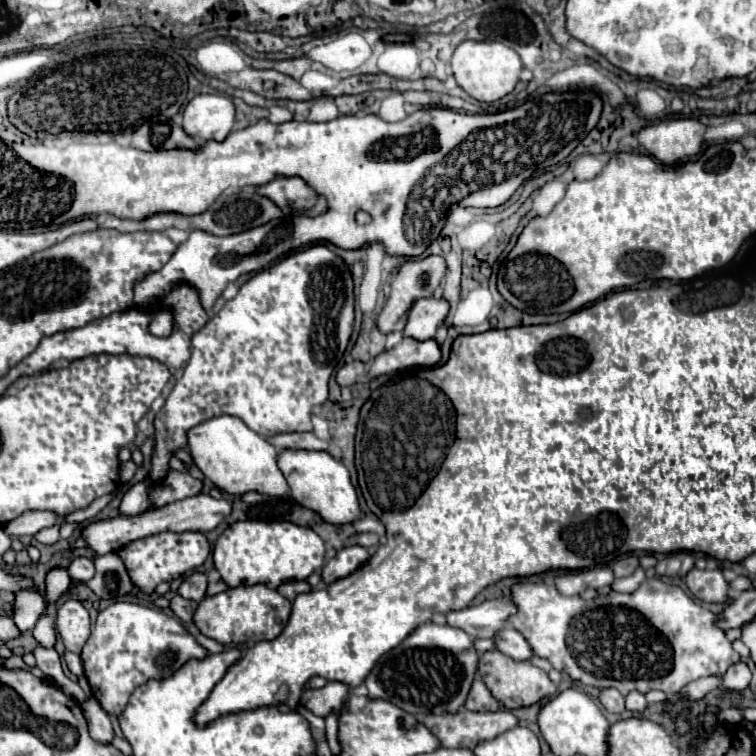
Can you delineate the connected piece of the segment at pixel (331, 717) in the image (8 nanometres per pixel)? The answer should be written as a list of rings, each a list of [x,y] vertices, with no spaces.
[[[330,712],[326,716],[326,738],[328,738],[328,746],[332,750],[332,754],[340,752],[340,742],[338,742],[338,716],[334,712]]]

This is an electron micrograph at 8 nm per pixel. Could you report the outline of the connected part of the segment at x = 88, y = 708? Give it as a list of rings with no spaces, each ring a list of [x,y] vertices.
[[[90,696],[86,702],[82,702],[82,710],[90,728],[90,738],[94,738],[96,742],[112,742],[112,724],[108,714],[102,710],[100,702],[94,696]]]

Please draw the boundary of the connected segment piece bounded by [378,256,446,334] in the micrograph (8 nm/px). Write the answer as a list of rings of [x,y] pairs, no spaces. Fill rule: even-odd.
[[[426,256],[404,262],[390,282],[390,296],[378,316],[378,330],[388,334],[394,324],[408,312],[414,300],[428,298],[444,278],[446,262],[442,256]]]

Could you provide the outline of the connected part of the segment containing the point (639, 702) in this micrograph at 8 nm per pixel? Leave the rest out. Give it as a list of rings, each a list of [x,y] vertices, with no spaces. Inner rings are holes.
[[[632,690],[626,694],[626,708],[628,710],[644,710],[646,708],[646,698],[638,690]]]

